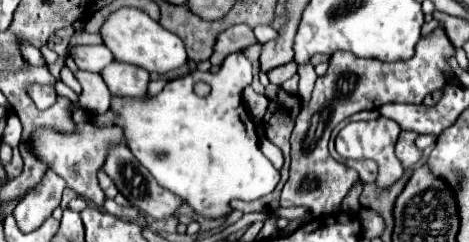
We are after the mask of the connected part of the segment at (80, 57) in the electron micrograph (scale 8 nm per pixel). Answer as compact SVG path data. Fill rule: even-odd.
M76 45L70 47L68 55L74 59L78 69L100 73L108 63L114 61L112 51L106 45Z

